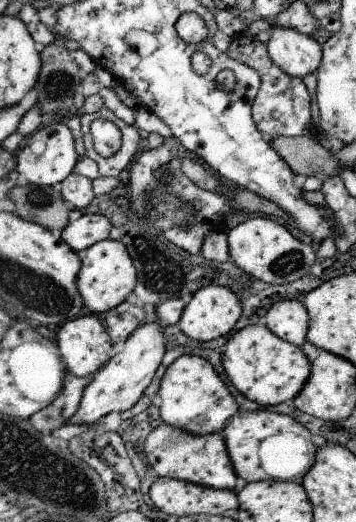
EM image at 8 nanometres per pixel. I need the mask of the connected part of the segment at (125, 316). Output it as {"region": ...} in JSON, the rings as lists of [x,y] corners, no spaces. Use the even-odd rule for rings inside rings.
{"region":[[[124,302],[101,317],[105,326],[107,326],[114,345],[113,349],[117,350],[123,346],[133,330],[141,325],[141,321],[145,321],[145,310],[142,306],[133,306]]]}

